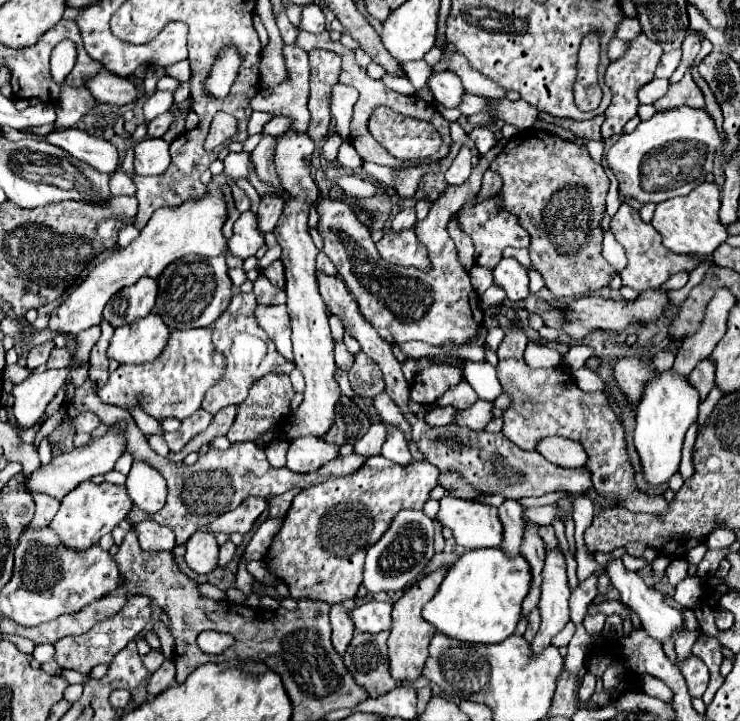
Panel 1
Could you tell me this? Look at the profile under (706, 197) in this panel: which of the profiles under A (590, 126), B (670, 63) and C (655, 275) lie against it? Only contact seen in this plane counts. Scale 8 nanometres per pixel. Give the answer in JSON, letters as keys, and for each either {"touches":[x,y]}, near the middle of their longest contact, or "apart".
{"A":"apart","B":"apart","C":{"touches":[665,245]}}

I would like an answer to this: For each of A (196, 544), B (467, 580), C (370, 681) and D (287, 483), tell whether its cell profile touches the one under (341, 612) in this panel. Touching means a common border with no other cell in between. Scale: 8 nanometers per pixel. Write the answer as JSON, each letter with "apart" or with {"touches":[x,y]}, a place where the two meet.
{"A":"apart","B":"apart","C":{"touches":[349,642]},"D":"apart"}

